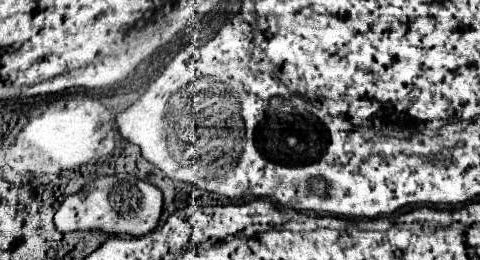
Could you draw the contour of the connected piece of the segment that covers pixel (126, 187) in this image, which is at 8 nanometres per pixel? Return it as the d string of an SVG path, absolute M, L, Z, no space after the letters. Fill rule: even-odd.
M130 174L104 176L82 188L82 192L68 196L62 202L54 216L54 224L60 232L76 232L76 230L94 230L104 234L126 234L126 236L144 236L150 234L160 220L162 214L162 192Z

